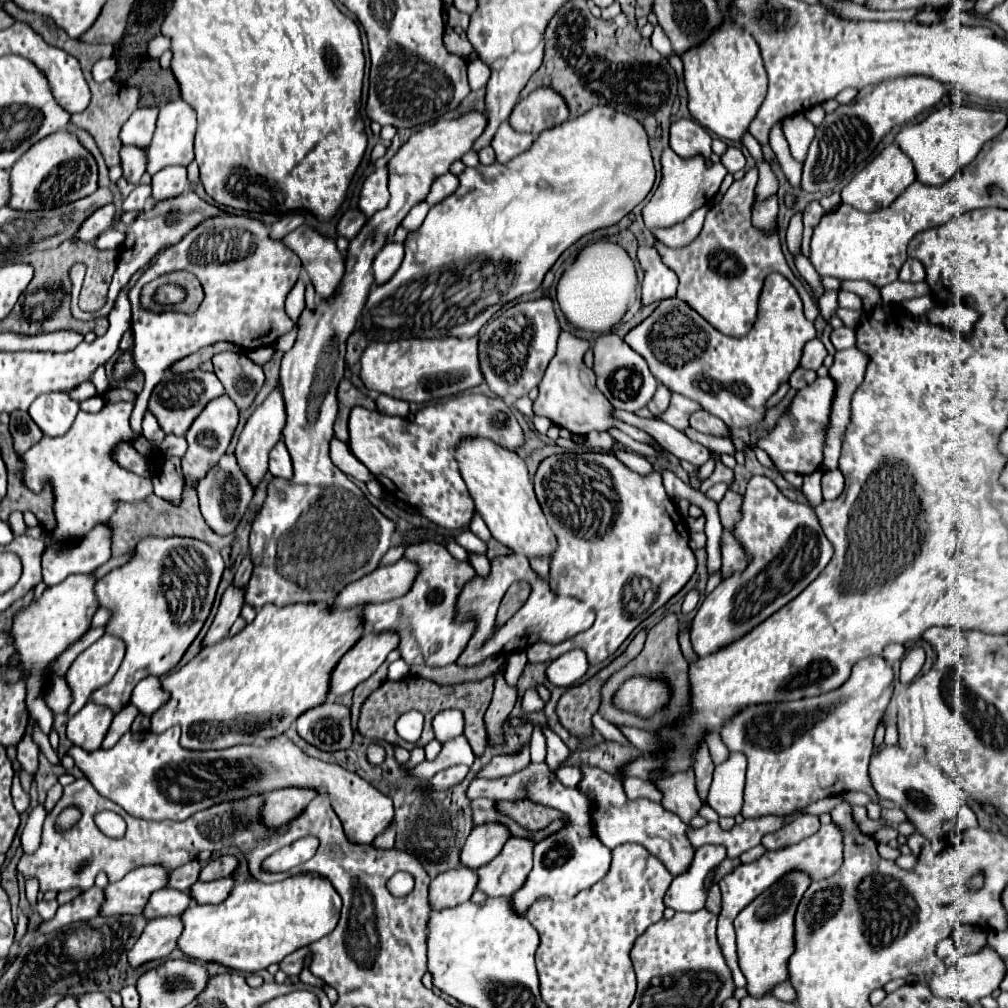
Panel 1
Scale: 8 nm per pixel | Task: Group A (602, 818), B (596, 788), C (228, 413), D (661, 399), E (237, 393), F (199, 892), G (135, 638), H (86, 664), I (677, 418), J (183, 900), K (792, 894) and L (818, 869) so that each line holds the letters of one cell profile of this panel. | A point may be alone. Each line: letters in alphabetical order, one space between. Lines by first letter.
A B
C
D
E
F
G
H
I
J
K
L

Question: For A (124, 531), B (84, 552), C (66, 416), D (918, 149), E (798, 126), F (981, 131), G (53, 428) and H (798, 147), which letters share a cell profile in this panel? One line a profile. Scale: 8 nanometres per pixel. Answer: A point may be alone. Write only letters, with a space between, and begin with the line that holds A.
A
B
C G
D F
E H

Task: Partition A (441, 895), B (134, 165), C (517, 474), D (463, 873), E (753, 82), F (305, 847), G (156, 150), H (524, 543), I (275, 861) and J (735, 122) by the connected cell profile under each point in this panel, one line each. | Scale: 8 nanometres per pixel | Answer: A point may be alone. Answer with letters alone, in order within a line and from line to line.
A D
B
C H
E J
F I
G

